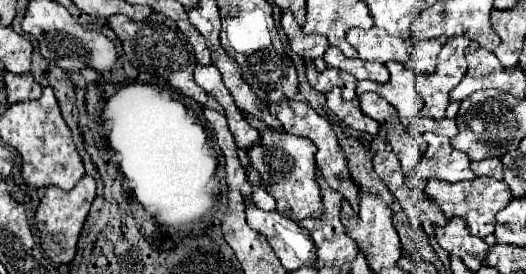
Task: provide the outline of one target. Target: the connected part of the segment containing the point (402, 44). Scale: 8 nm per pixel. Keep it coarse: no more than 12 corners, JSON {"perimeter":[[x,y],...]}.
{"perimeter":[[352,28],[346,38],[370,62],[410,59],[414,38]]}

